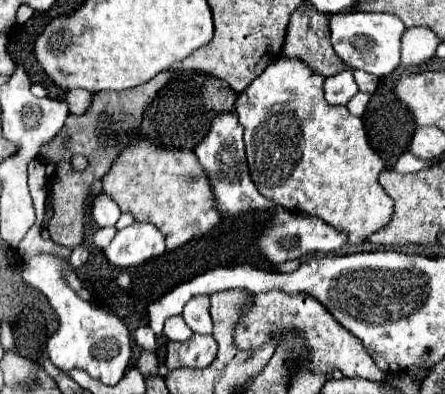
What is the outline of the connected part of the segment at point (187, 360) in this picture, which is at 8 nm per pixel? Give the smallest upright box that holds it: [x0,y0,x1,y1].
[165,334,217,368]

